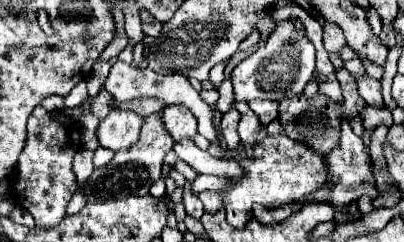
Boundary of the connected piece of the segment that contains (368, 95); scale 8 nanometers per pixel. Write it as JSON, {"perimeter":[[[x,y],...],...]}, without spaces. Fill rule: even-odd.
{"perimeter":[[[358,75],[356,77],[358,83],[358,93],[360,97],[374,107],[382,107],[382,95],[380,95],[380,81],[368,77],[368,75]]]}

